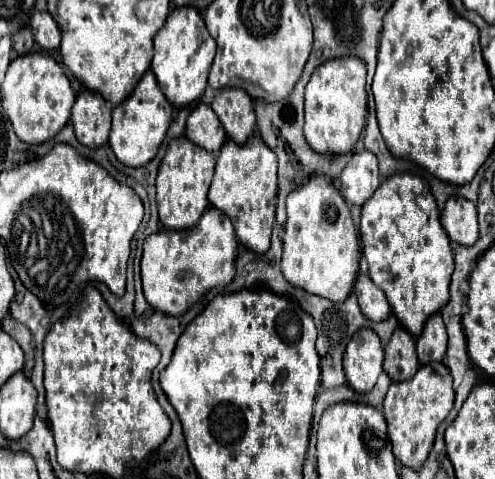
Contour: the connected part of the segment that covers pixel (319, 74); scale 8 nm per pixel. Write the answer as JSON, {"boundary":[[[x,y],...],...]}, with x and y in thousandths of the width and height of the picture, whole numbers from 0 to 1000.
{"boundary":[[[723,121],[663,125],[634,146],[618,180],[614,288],[642,322],[703,322],[739,263],[739,134]]]}

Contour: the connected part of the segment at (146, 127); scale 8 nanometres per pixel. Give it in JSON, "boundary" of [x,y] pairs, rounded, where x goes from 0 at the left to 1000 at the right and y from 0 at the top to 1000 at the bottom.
{"boundary":[[[299,146],[287,159],[287,167],[279,171],[279,180],[271,184],[271,192],[255,205],[255,213],[246,213],[242,221],[234,221],[226,230],[222,305],[234,322],[234,330],[251,347],[271,347],[271,351],[291,347],[295,338],[303,338],[315,326],[343,255],[347,255],[347,221],[323,192],[311,150]]]}

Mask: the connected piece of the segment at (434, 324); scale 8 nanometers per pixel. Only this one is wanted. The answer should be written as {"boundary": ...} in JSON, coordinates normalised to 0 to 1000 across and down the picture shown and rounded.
{"boundary":[[[889,656],[869,660],[869,668],[857,681],[857,693],[840,706],[840,731],[844,731],[844,752],[848,760],[869,760],[869,756],[889,756],[901,739],[901,681],[893,672]]]}

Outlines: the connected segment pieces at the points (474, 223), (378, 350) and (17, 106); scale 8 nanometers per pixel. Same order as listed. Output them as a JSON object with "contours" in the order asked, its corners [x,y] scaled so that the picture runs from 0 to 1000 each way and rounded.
{"contours":[[[[933,409],[909,413],[893,438],[889,459],[913,505],[954,514],[966,501],[966,451],[958,422]]],[[[723,689],[699,722],[695,739],[695,777],[703,789],[703,806],[719,818],[747,818],[760,806],[760,793],[772,777],[776,727],[768,706],[747,689]]],[[[61,109],[20,129],[4,171],[8,230],[36,288],[53,301],[89,301],[109,288],[137,255],[149,221],[149,188],[121,134],[89,109]]]]}

